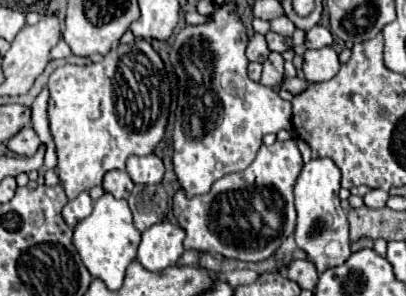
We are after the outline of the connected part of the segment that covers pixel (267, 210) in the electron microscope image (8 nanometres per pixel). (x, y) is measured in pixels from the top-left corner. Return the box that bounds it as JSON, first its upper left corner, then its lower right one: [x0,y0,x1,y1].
[172,139,300,261]

